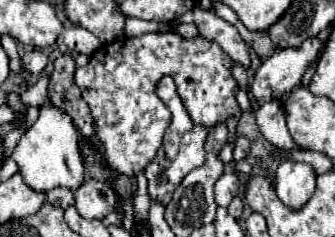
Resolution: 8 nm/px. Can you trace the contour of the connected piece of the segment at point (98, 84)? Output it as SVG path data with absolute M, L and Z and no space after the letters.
M174 32L120 38L96 50L88 66L76 68L74 80L96 118L98 138L104 144L108 166L124 176L138 174L156 156L164 132L170 126L170 110L156 94L156 86L164 76L174 78L176 92L194 124L212 128L216 122L226 122L232 114L240 116L240 108L234 100L238 84L230 74L230 64L230 56L224 54L216 42L200 36L192 42L184 42Z

